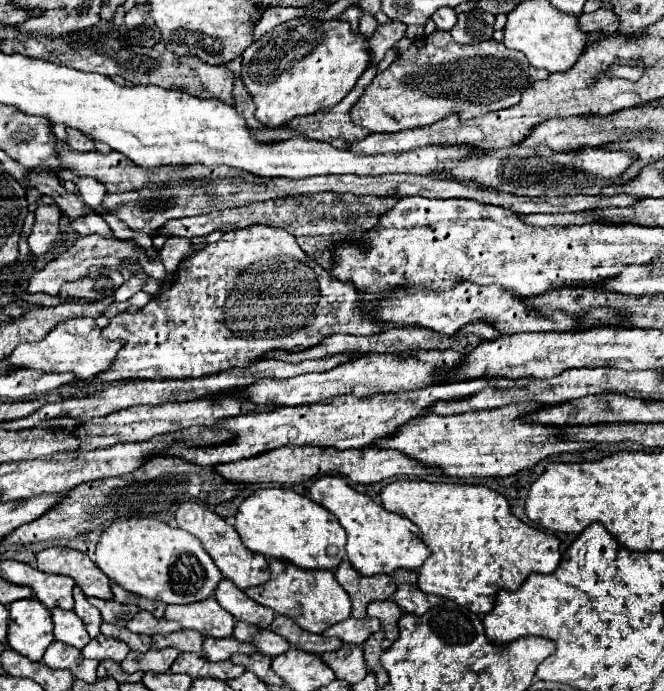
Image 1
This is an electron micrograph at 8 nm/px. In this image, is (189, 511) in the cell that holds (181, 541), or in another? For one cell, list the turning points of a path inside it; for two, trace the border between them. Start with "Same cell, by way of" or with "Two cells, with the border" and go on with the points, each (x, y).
Two cells, with the border (174, 525), (186, 532), (190, 532), (190, 534), (193, 534), (200, 540), (204, 550), (212, 557), (214, 564), (218, 566), (223, 577)

